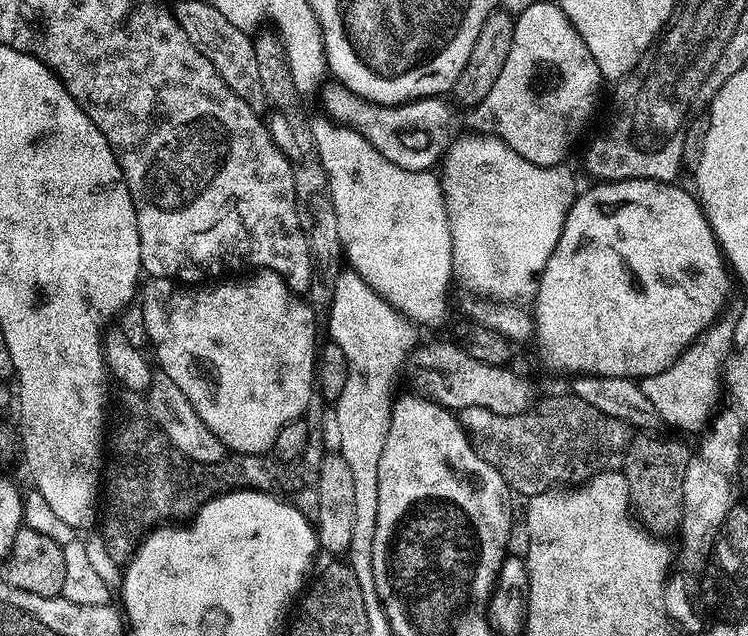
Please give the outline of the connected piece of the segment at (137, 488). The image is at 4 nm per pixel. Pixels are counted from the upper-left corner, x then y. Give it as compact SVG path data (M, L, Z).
M136 404L126 405L125 408L124 408L124 412L120 412L120 413L117 414L116 421L114 421L113 424L112 424L112 421L111 421L110 435L107 437L107 440L106 440L106 471L103 473L103 476L102 476L102 524L103 524L103 520L104 520L104 548L105 548L106 551L108 551L109 558L112 559L112 560L121 560L121 562L127 561L129 559L129 557L131 557L131 555L134 551L134 546L139 544L140 541L144 539L146 533L149 530L151 530L151 529L157 527L157 526L163 525L165 522L175 521L177 518L189 517L192 513L195 513L197 508L201 508L202 505L206 501L213 500L213 498L215 496L219 496L219 495L221 495L223 493L226 493L226 492L235 492L241 486L243 486L245 489L255 490L257 492L267 492L268 493L270 490L274 490L274 496L278 496L278 497L281 497L281 498L286 498L286 474L288 474L288 465L290 466L290 470L292 470L292 468L298 468L298 463L302 464L302 462L298 462L297 460L290 460L290 461L287 461L287 462L271 462L272 464L256 464L256 463L260 463L260 462L258 462L257 457L245 456L243 454L229 455L226 459L224 459L222 462L218 462L217 464L203 464L202 462L194 462L190 458L186 458L184 455L182 455L182 453L180 453L180 451L178 451L178 449L172 443L170 443L170 441L168 441L168 439L166 439L166 437L164 437L163 432L161 432L160 428L156 425L156 423L154 423L154 421L152 421L151 416L145 414L142 411L141 405L140 405L140 408Z

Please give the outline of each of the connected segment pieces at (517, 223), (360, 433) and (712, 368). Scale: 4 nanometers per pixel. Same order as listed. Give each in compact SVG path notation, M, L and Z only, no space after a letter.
M470 134L457 139L456 143L449 148L448 153L444 155L442 161L442 175L440 184L444 187L444 205L446 214L450 222L450 236L452 238L452 271L457 281L462 280L468 287L473 288L473 293L481 294L486 298L496 300L511 300L513 302L524 302L535 297L536 286L540 283L540 275L550 258L554 254L554 246L558 246L558 238L562 234L562 226L566 222L566 214L570 214L572 203L576 201L578 187L576 180L572 177L572 172L568 166L555 164L554 166L538 166L534 162L526 162L522 154L510 150L502 141L497 140L495 136L486 136L483 134Z
M341 270L331 281L332 305L328 308L327 339L346 354L348 377L342 394L334 402L336 408L336 432L340 435L338 454L350 462L350 471L354 478L354 538L346 553L346 563L358 574L358 580L364 580L364 568L372 568L372 539L378 522L378 462L382 459L382 446L386 446L386 434L390 430L392 417L392 382L396 378L396 368L404 360L404 351L411 353L417 343L417 325L402 315L385 296L379 294L354 270Z
M713 326L703 332L669 368L662 370L662 374L646 376L639 381L642 394L646 394L646 398L650 400L653 413L659 419L661 416L672 427L669 429L684 433L705 427L712 412L712 400L716 392L718 394L722 382L723 362L732 346L732 328L720 327Z

